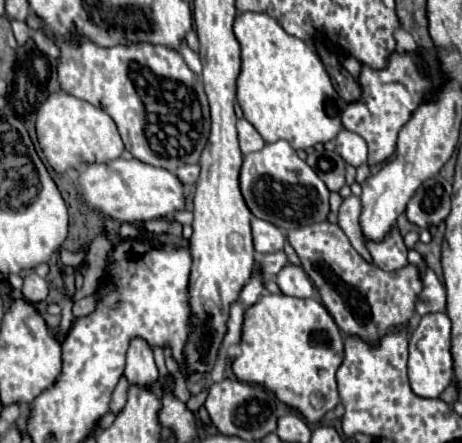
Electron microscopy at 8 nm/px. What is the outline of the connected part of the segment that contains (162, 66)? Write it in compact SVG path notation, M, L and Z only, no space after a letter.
M56 39L56 45L62 51L58 63L58 79L62 91L96 107L102 107L114 119L126 149L136 159L154 167L164 167L168 171L176 171L178 167L188 163L198 163L210 133L210 111L202 79L188 69L180 53L148 43L102 49L90 41L82 41L80 47L74 47L64 39Z

